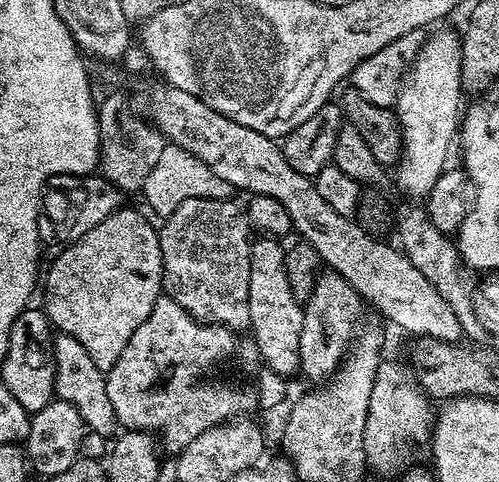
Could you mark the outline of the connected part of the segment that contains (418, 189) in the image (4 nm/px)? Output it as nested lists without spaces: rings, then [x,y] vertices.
[[[457,32],[438,33],[427,39],[426,46],[419,53],[417,50],[402,79],[396,102],[398,123],[402,126],[402,155],[396,172],[399,187],[410,197],[425,199],[428,196],[436,179],[440,179],[447,168],[450,140],[459,136],[460,114],[464,109],[461,57],[462,37]]]

